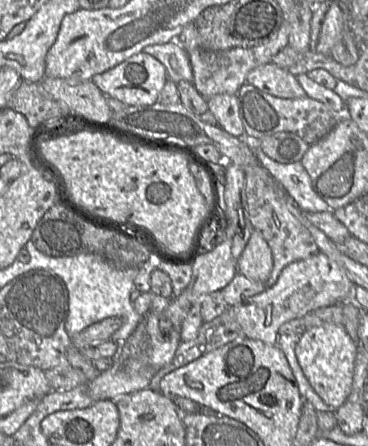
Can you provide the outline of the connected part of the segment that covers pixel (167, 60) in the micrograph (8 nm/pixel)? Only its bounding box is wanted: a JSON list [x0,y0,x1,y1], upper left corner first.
[143,41,193,83]

